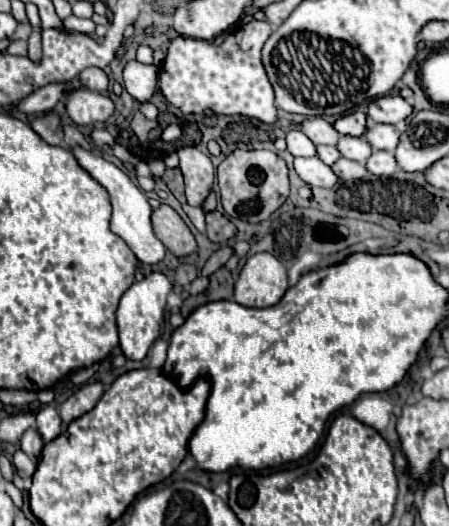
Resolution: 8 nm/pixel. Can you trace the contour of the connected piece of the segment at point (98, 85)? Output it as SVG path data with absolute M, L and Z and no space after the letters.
M87 67L85 71L81 71L81 75L79 75L79 81L85 85L85 87L89 87L91 91L99 91L99 93L103 93L103 91L107 91L107 73L103 71L103 69L99 69L99 67Z

